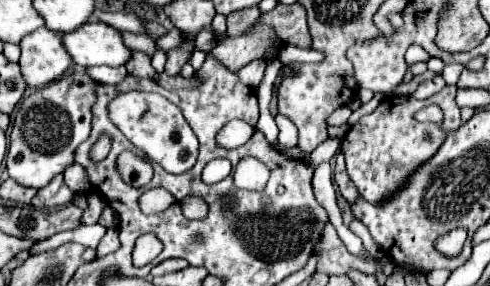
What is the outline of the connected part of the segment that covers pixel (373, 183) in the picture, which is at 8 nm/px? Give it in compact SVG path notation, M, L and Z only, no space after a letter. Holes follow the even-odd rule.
M446 85L440 93L432 95L426 101L418 101L414 97L386 97L370 115L362 117L342 139L340 153L346 159L346 169L350 179L354 181L358 193L364 199L370 199L370 203L378 203L378 199L390 195L390 191L396 191L404 181L406 175L410 175L412 169L408 169L408 163L422 163L434 155L434 151L440 147L444 133L454 131L462 125L460 121L460 107L454 101L456 87ZM426 105L438 105L444 113L442 125L422 125L412 119L414 111L426 107Z

